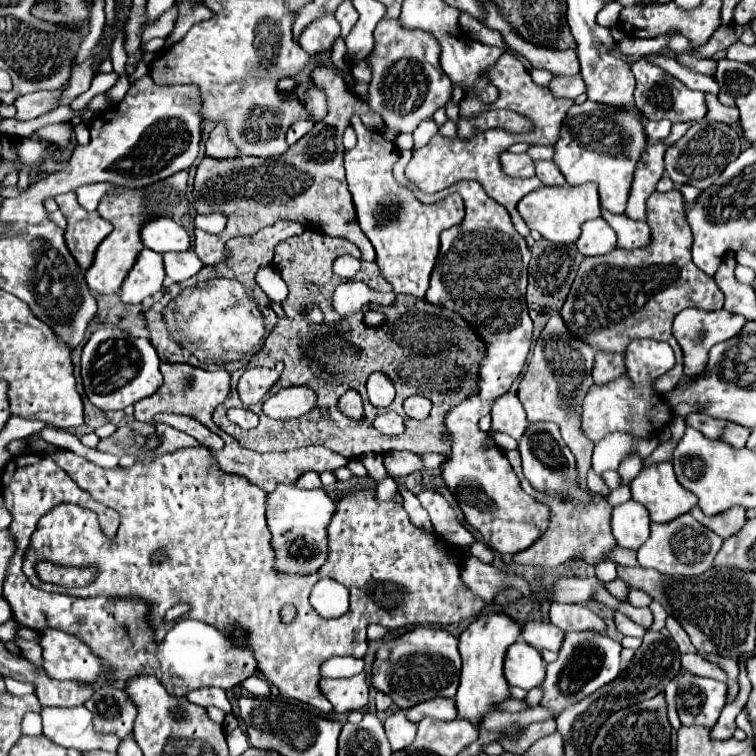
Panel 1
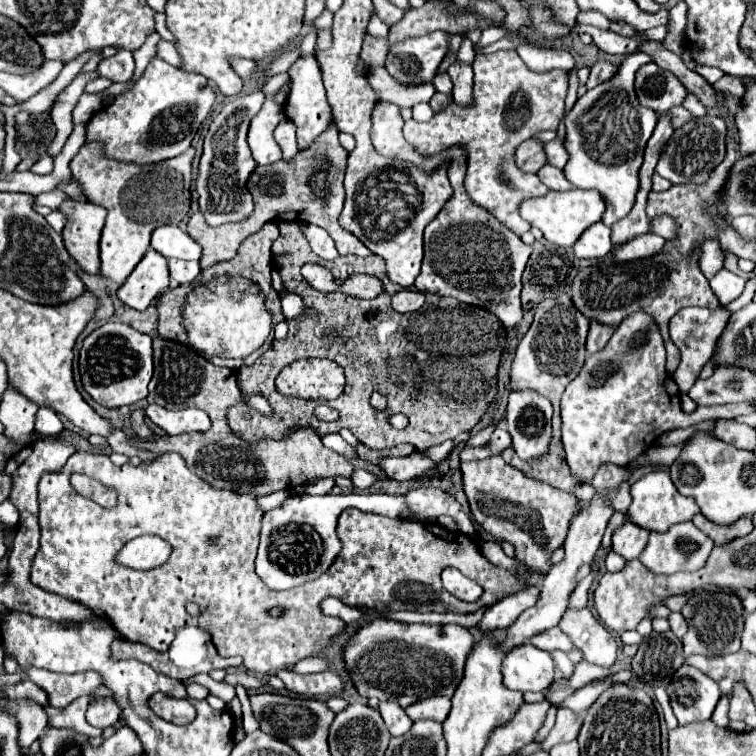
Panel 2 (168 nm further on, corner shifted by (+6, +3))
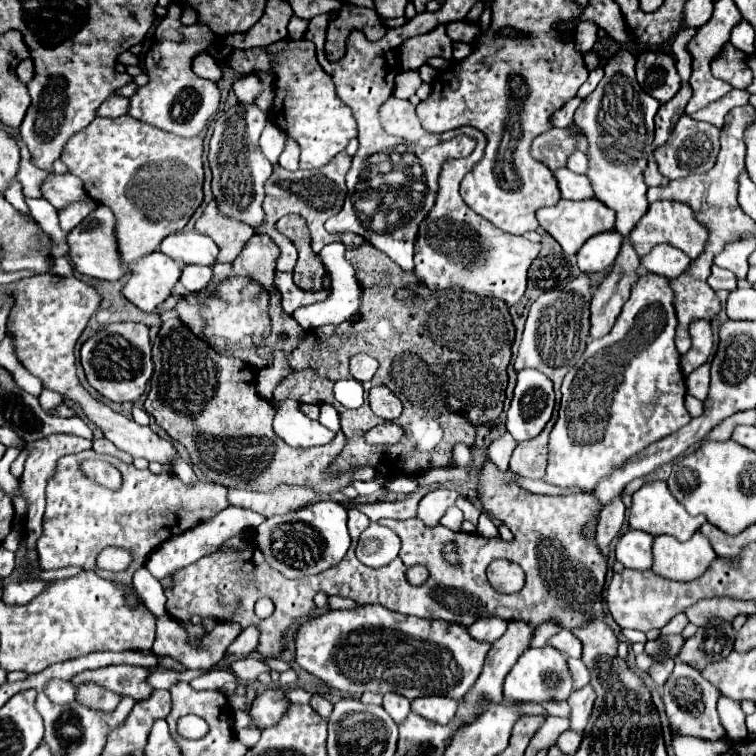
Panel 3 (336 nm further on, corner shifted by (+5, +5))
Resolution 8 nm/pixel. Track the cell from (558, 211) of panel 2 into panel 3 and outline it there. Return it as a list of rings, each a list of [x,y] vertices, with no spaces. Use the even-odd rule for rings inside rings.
[[[560,198],[558,204],[536,210],[536,220],[562,246],[562,250],[566,254],[576,254],[578,248],[590,236],[604,232],[604,230],[610,230],[614,226],[614,210],[610,210],[606,204],[598,202],[596,198],[588,198],[588,200],[564,200],[564,198]]]

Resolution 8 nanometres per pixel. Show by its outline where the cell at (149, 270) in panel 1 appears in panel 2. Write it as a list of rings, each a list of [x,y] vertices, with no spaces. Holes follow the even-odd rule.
[[[153,248],[143,256],[143,260],[129,274],[125,284],[117,290],[121,302],[135,310],[147,310],[153,298],[163,294],[169,286],[169,266],[167,258]]]

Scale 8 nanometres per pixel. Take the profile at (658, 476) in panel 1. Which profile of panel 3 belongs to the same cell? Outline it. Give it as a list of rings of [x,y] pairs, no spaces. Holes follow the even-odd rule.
[[[662,480],[648,482],[632,494],[630,528],[634,528],[634,530],[642,530],[642,532],[648,532],[652,536],[668,534],[668,536],[674,536],[678,540],[688,540],[702,526],[702,522],[706,522],[706,518],[702,514],[700,516],[690,516],[682,508],[682,504],[678,504],[678,500],[670,494],[666,482],[662,482]]]

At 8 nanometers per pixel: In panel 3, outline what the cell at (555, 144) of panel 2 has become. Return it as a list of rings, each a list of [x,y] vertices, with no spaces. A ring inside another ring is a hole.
[[[574,150],[572,156],[568,158],[568,164],[566,164],[572,172],[578,172],[578,174],[584,174],[586,172],[586,154],[580,152],[580,150]]]

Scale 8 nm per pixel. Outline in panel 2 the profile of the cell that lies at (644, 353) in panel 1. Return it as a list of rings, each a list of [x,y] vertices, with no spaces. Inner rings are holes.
[[[637,312],[637,314],[629,314],[629,318],[625,318],[615,328],[611,340],[603,350],[587,356],[585,366],[567,384],[561,396],[561,424],[563,424],[561,442],[565,450],[565,460],[569,462],[569,470],[573,470],[573,476],[585,484],[591,483],[601,464],[614,463],[619,466],[629,464],[639,454],[643,454],[649,446],[653,446],[653,442],[661,434],[669,430],[689,428],[709,418],[739,418],[751,412],[753,406],[743,402],[743,404],[727,404],[727,406],[711,406],[711,408],[699,406],[695,412],[685,414],[681,410],[679,388],[665,370],[665,346],[663,346],[659,326],[651,314]]]

